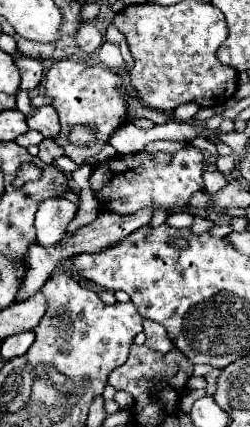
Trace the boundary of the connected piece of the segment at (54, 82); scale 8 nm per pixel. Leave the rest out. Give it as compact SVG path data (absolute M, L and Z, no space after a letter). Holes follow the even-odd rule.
M55 61L45 75L43 87L45 95L53 99L51 105L55 107L61 121L61 131L55 141L63 147L65 155L79 166L89 164L89 158L99 153L109 143L109 137L123 123L127 123L127 99L137 99L137 95L125 87L125 81L119 73L107 69L101 63L95 65L91 61ZM75 123L103 123L103 129L97 129L97 141L93 145L81 148L73 145L68 139L69 131Z

